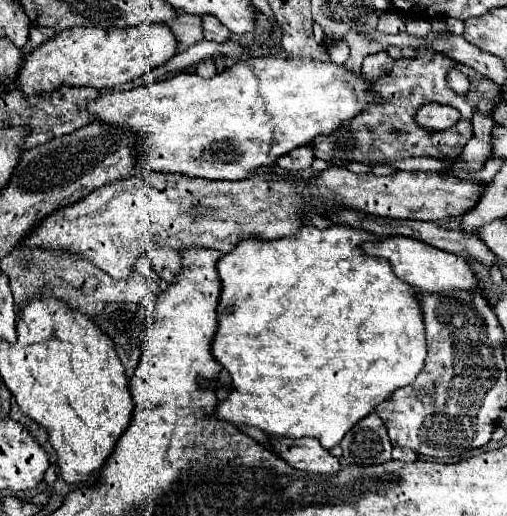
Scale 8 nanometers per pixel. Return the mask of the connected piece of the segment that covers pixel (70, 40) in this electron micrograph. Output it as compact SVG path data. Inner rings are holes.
M142 23L130 29L102 31L96 27L74 27L58 33L54 39L42 43L32 53L24 55L18 71L18 89L24 95L52 91L56 87L94 87L110 89L142 77L146 71L166 63L178 53L178 43L168 25Z

